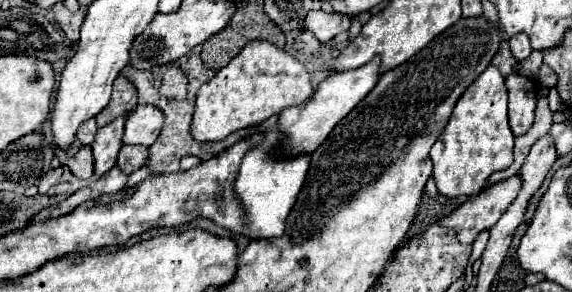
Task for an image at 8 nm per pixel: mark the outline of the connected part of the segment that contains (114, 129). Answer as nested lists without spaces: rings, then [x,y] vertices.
[[[125,116],[113,120],[111,124],[99,128],[95,142],[91,144],[93,150],[93,160],[95,160],[95,174],[103,176],[107,174],[115,162],[117,154],[121,150],[121,136],[123,136],[123,126],[125,126]]]

